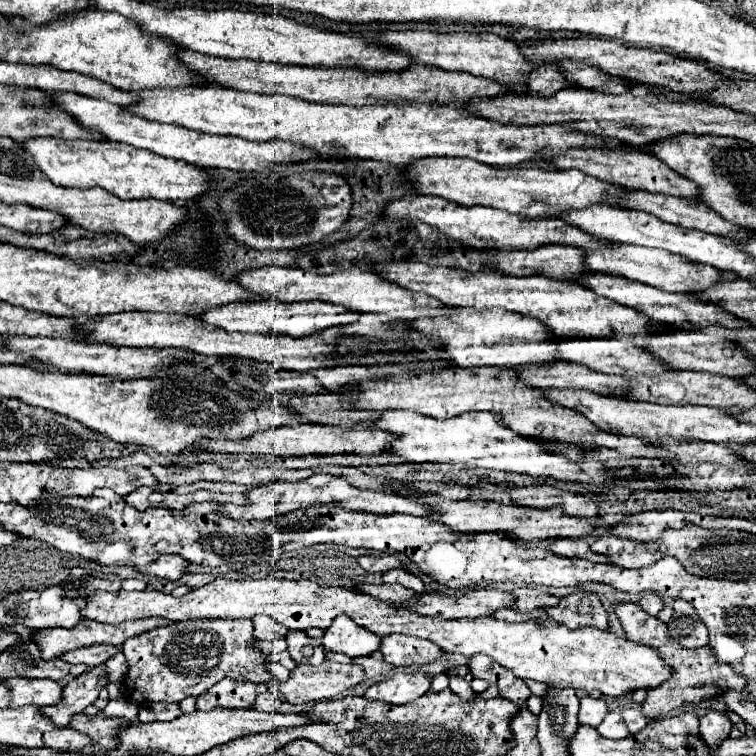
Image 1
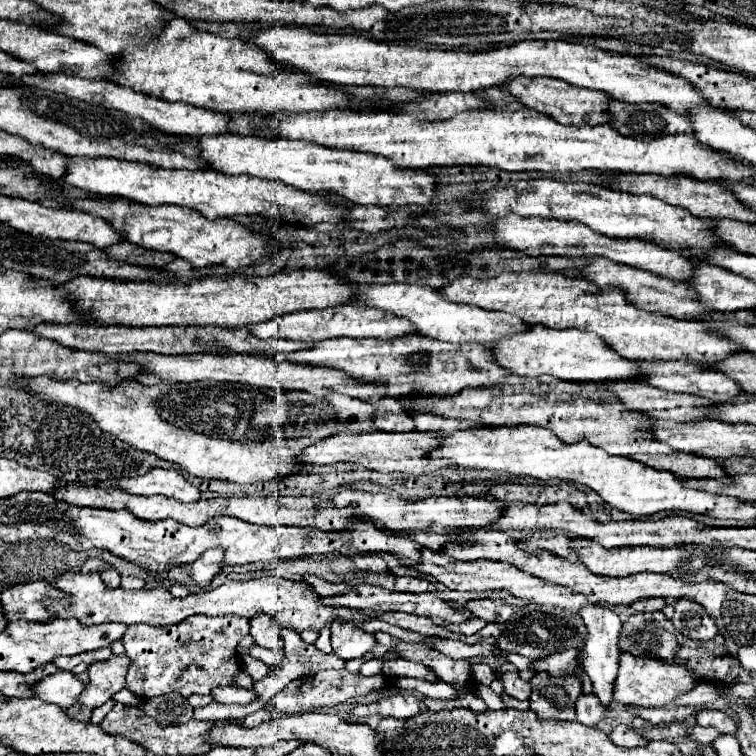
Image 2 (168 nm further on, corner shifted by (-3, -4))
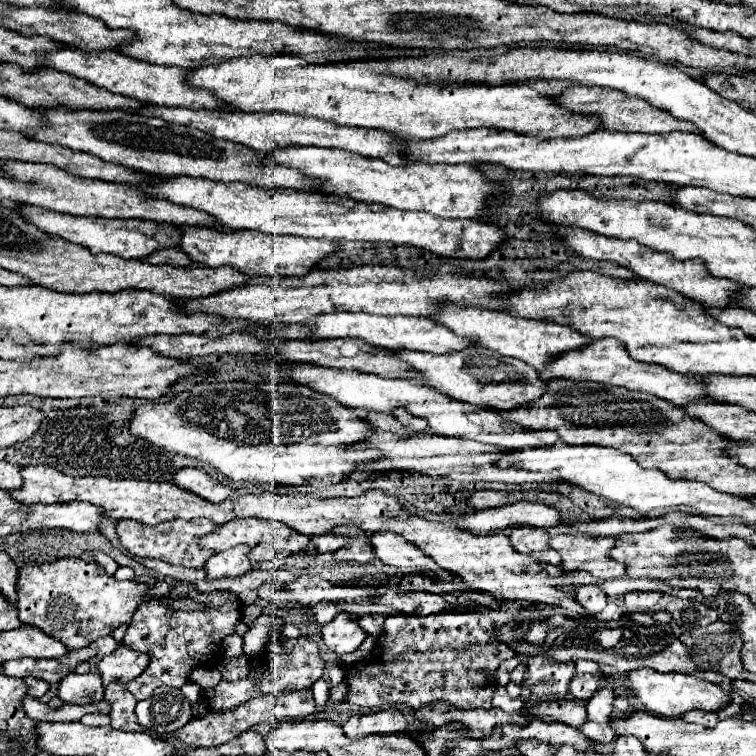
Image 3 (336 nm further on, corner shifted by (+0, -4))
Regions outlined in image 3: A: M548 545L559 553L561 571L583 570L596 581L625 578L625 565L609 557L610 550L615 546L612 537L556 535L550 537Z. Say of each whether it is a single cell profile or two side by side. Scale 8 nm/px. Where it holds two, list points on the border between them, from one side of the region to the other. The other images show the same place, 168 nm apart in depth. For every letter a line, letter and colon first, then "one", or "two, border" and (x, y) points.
A: one

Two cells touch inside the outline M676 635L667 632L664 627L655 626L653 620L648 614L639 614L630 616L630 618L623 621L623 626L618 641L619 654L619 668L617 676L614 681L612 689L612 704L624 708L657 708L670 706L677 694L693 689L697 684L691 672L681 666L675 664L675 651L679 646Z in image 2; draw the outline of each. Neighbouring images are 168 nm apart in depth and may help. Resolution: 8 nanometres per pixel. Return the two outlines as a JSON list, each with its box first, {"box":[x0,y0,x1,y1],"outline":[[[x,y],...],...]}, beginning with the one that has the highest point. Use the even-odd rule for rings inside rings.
[{"box":[618,614,679,663],"outline":[[[639,614],[623,621],[618,644],[622,652],[639,657],[661,658],[663,662],[673,663],[679,646],[676,638],[664,627],[655,626],[648,614]]]},{"box":[612,652,697,708],"outline":[[[622,652],[612,689],[612,704],[624,708],[657,708],[670,706],[677,694],[693,689],[697,684],[691,672],[680,664],[663,662],[661,658],[639,657]]]}]

